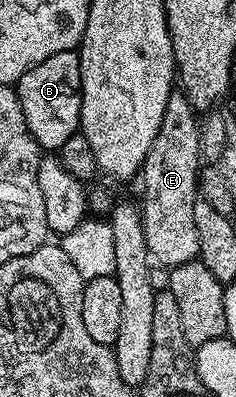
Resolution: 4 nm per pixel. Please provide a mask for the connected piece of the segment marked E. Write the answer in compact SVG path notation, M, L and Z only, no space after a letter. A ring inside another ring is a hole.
M181 92L170 93L164 120L160 120L156 140L152 140L152 148L148 150L148 156L140 171L140 183L142 182L140 209L146 248L153 257L155 254L166 268L193 262L198 258L194 206L200 201L198 175L202 146L199 134L200 122L194 117L196 111L186 95Z

